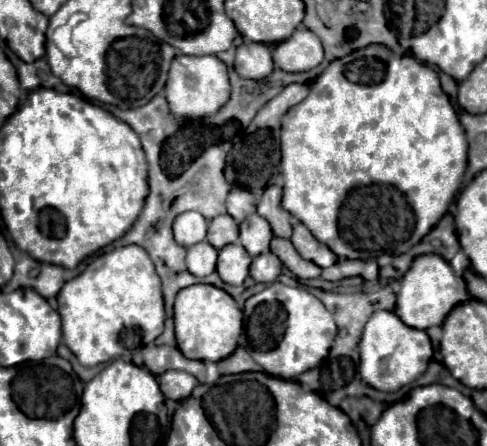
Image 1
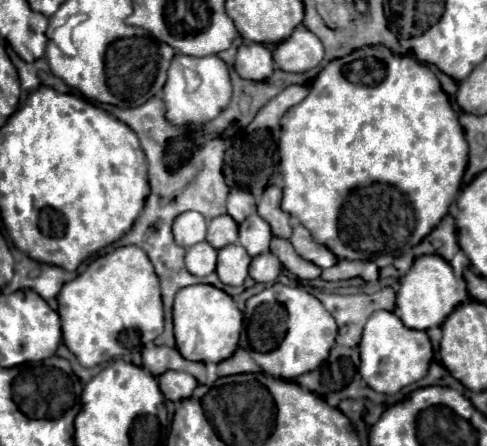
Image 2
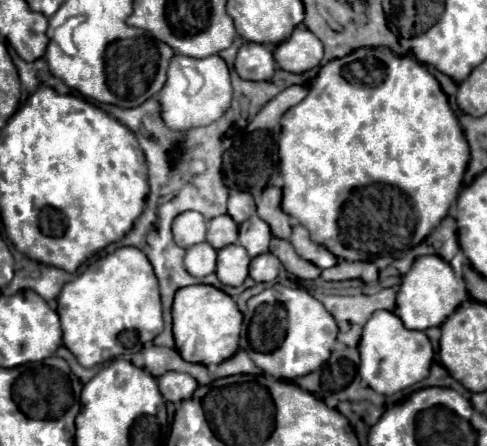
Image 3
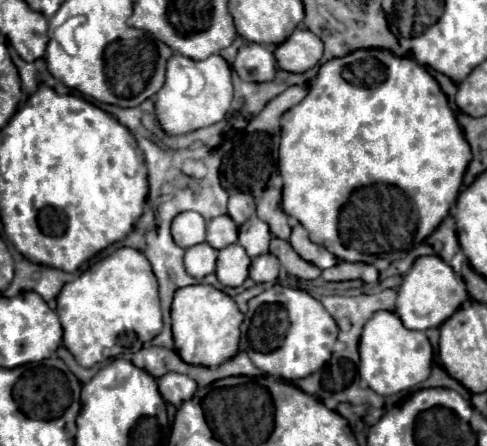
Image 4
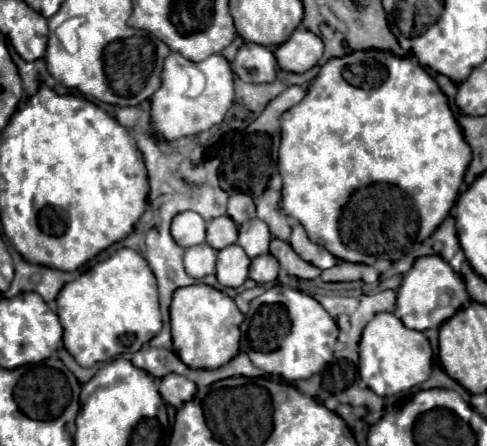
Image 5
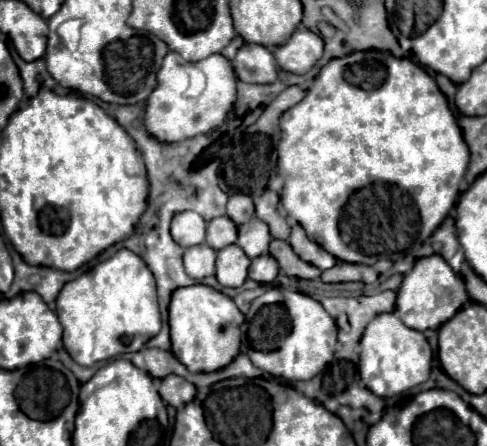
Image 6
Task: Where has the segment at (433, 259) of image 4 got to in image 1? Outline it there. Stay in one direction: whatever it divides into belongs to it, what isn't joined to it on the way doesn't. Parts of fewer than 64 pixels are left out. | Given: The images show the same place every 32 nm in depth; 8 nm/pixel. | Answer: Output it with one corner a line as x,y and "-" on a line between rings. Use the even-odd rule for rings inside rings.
422,254
414,258
410,270
402,278
402,288
398,292
394,312
400,316
404,324
426,330
430,326
440,326
448,316
448,312
466,300
468,300
468,292
466,288
458,286
452,266
438,254

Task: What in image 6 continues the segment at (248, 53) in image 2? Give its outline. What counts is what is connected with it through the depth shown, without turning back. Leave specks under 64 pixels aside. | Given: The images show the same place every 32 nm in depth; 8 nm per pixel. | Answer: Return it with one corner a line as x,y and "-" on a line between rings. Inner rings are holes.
244,44
238,50
232,68
242,82
250,84
268,84
278,76
274,54
260,44

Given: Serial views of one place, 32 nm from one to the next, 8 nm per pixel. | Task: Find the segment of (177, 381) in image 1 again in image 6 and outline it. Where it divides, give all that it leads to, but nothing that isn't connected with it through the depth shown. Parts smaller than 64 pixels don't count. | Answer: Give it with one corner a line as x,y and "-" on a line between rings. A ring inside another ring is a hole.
170,374
160,382
162,400
174,408
182,408
184,404
188,404
194,398
194,394
196,394
196,386
184,380
182,376

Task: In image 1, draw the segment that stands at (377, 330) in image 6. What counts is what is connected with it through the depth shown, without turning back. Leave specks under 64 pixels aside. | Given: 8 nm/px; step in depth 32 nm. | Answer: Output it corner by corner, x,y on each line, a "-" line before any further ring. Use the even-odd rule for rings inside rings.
376,310
364,326
360,340
358,372
366,384
380,392
396,392
398,388
420,378
432,358
432,342
424,330
406,326
394,312

